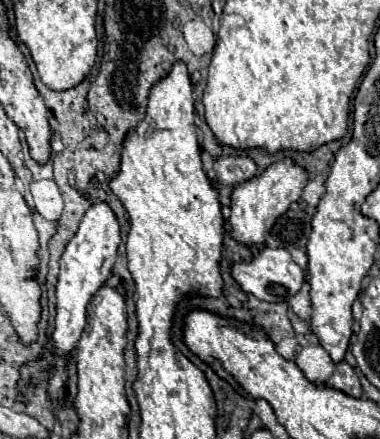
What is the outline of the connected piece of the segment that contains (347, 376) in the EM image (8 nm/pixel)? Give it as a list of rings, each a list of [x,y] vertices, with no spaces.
[[[340,362],[332,374],[332,378],[326,382],[330,388],[340,390],[352,398],[362,398],[362,386],[358,382],[358,376],[354,372],[354,368],[346,362]]]

